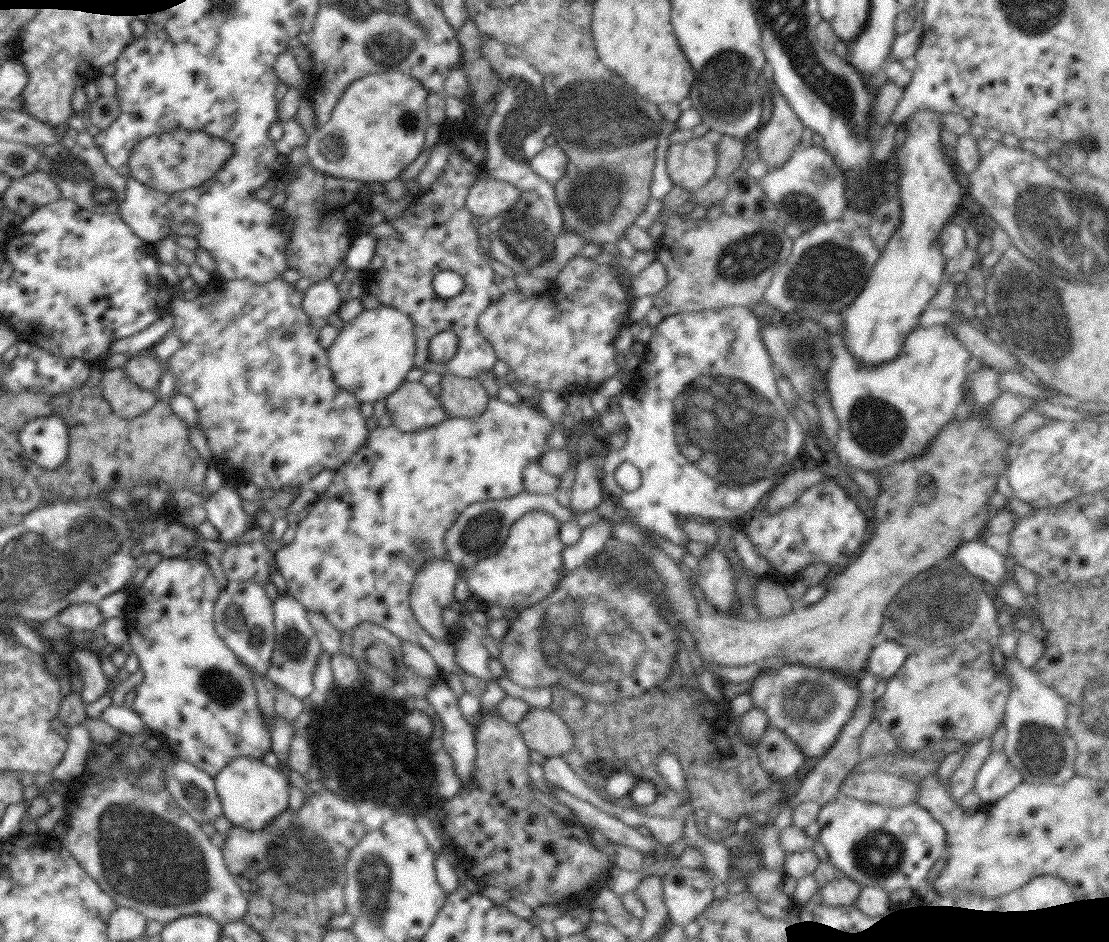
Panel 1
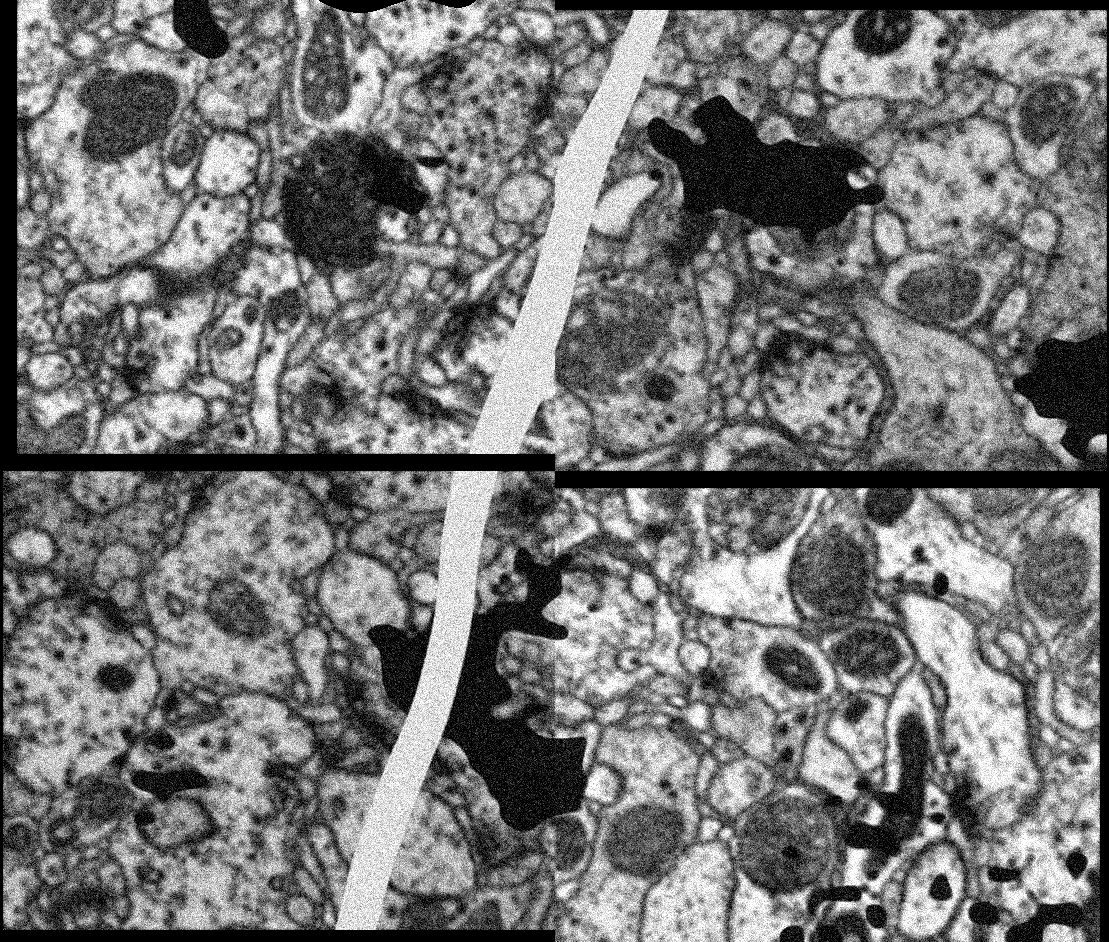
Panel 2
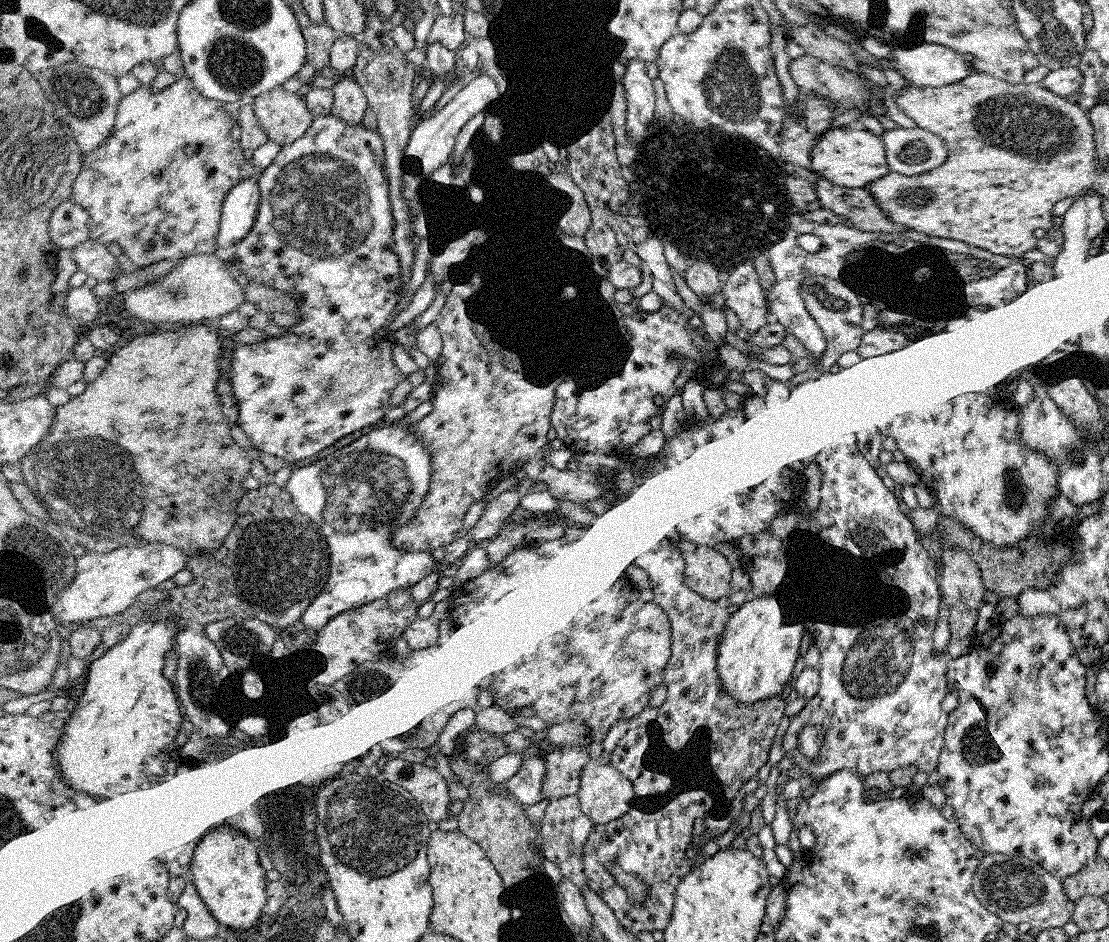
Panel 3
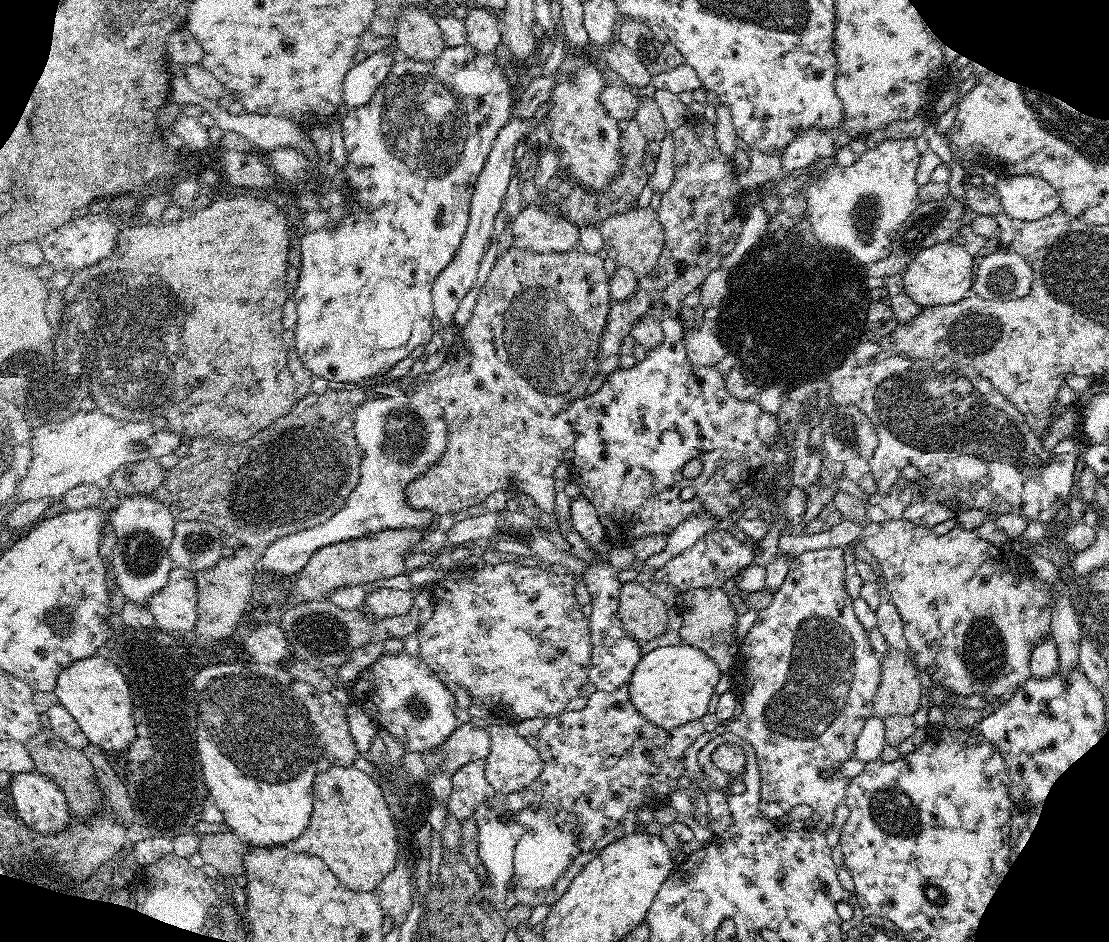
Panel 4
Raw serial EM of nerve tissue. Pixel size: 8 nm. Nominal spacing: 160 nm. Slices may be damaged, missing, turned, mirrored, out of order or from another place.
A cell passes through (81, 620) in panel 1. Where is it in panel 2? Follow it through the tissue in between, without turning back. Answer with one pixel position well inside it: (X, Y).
(45, 371)

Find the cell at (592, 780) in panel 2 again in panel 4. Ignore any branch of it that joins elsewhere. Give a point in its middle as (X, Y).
(403, 697)

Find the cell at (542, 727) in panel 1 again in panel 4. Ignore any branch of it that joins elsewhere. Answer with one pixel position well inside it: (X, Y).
(638, 241)

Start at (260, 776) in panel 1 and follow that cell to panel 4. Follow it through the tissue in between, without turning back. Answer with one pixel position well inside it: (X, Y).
(938, 276)

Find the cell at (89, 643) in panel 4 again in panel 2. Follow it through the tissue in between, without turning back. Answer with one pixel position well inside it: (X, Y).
(986, 745)

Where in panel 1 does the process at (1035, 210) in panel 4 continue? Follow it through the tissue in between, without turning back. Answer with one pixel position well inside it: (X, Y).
(191, 934)

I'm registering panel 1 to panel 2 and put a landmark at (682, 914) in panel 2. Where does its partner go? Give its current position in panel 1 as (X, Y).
(634, 38)

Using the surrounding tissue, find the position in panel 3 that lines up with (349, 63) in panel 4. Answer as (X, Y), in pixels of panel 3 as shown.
(227, 182)

